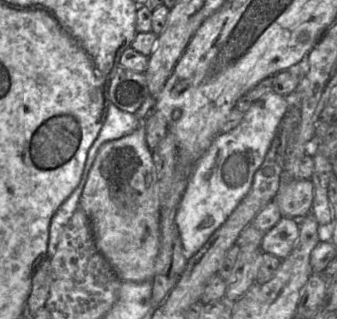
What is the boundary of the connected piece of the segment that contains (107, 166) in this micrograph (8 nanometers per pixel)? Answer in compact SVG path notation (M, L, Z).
M144 120L132 133L104 143L94 160L78 205L90 220L98 251L108 261L121 281L152 281L155 261L160 250L160 202L153 154L146 142Z

